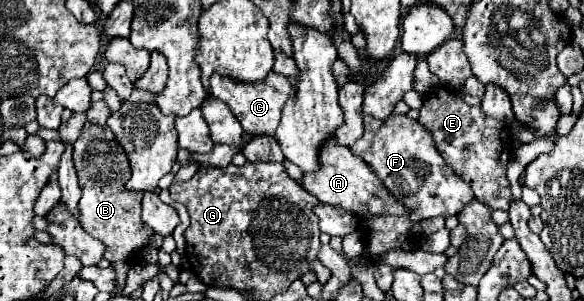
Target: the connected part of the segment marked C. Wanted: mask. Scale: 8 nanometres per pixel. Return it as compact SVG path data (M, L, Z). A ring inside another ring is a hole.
M271 72L267 76L267 80L261 82L261 84L233 82L229 78L223 78L219 74L213 74L213 78L211 78L211 94L215 98L223 100L233 110L233 114L237 116L237 120L241 122L241 126L243 126L243 130L247 134L273 138L275 136L275 130L277 130L277 124L279 124L279 118L281 118L281 108L285 106L285 102L289 98L295 98L295 88L289 82L289 78L279 76L275 72Z

